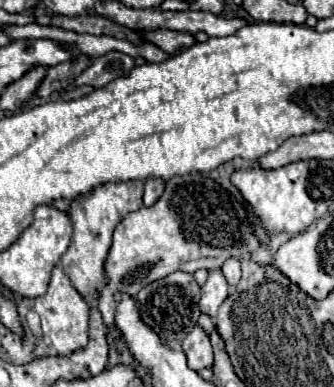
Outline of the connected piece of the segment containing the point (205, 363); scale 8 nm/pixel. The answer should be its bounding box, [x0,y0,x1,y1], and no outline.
[183,325,213,371]

